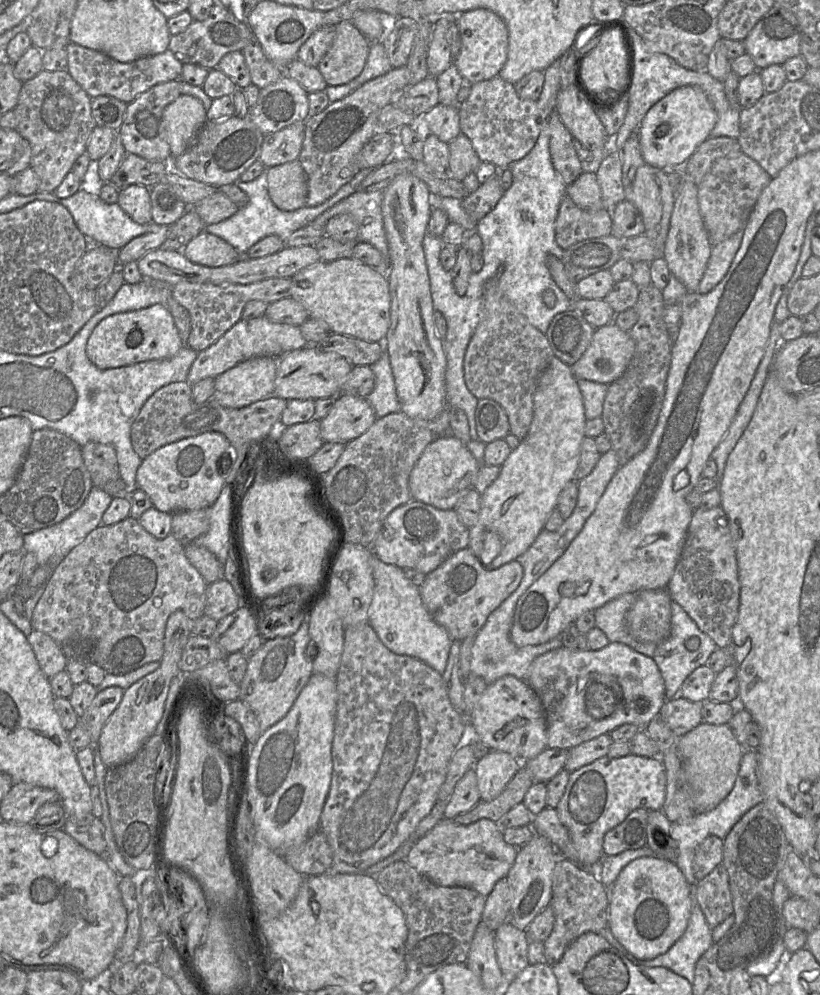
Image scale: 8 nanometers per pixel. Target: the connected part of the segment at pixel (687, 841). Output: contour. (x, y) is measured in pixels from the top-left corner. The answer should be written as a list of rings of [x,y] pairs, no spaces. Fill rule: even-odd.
[[[745,749],[740,761],[737,778],[731,792],[711,811],[695,814],[682,823],[671,823],[671,837],[677,842],[674,863],[682,871],[689,884],[695,885],[698,881],[694,873],[693,862],[699,844],[710,835],[717,836],[724,840],[732,827],[748,810],[763,802],[763,795],[756,775],[757,765],[757,750]]]

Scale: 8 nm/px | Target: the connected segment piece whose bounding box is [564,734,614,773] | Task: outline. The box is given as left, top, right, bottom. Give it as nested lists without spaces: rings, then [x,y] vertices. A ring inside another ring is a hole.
[[[602,734],[597,738],[569,749],[564,769],[571,773],[599,758],[607,756],[613,743],[614,741],[610,734]]]

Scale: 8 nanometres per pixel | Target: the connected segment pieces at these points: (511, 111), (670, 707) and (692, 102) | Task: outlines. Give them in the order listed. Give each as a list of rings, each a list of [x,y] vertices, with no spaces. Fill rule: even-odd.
[[[498,75],[471,84],[469,96],[459,104],[459,124],[480,161],[490,162],[498,169],[526,156],[542,130],[537,101],[521,99],[514,84]]]
[[[678,695],[667,700],[660,710],[660,717],[680,738],[703,722],[701,703],[691,702]]]
[[[696,86],[672,90],[654,104],[640,127],[640,147],[644,160],[663,169],[680,169],[696,148],[710,137],[717,122],[717,114],[706,94]]]

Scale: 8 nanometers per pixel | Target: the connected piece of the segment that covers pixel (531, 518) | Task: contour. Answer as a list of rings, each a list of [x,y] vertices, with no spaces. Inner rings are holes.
[[[554,356],[538,380],[534,393],[534,416],[528,433],[501,465],[499,476],[481,494],[479,519],[474,526],[469,528],[468,547],[479,557],[486,568],[497,569],[516,560],[527,551],[544,529],[549,515],[557,508],[559,494],[568,482],[575,479],[586,422],[583,398],[577,378],[574,376],[571,366]],[[483,541],[492,546],[490,551],[485,550],[483,553]]]

